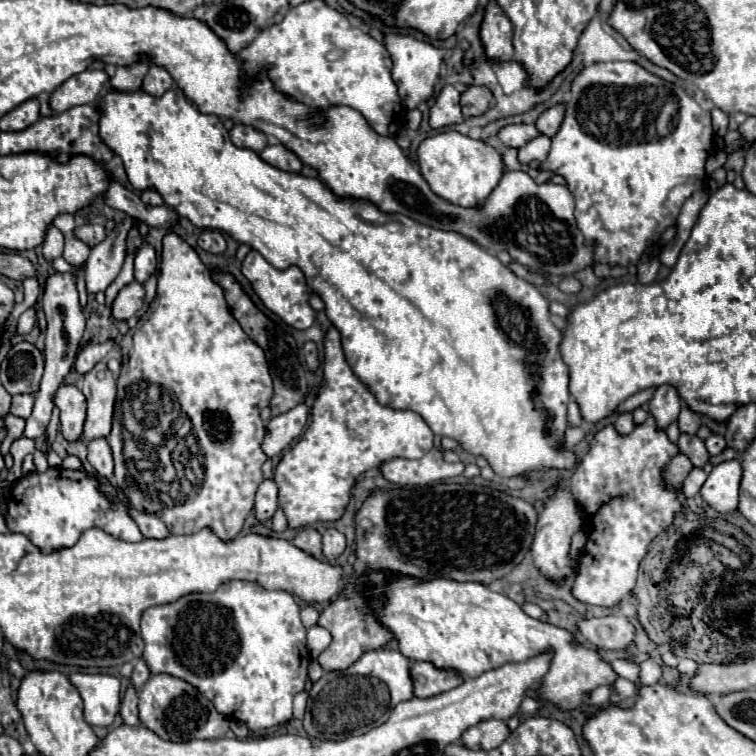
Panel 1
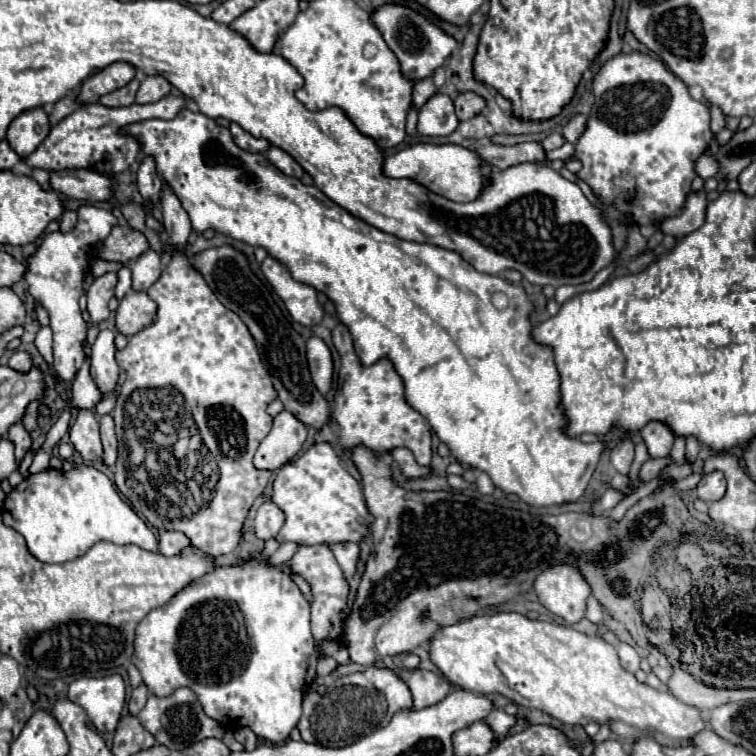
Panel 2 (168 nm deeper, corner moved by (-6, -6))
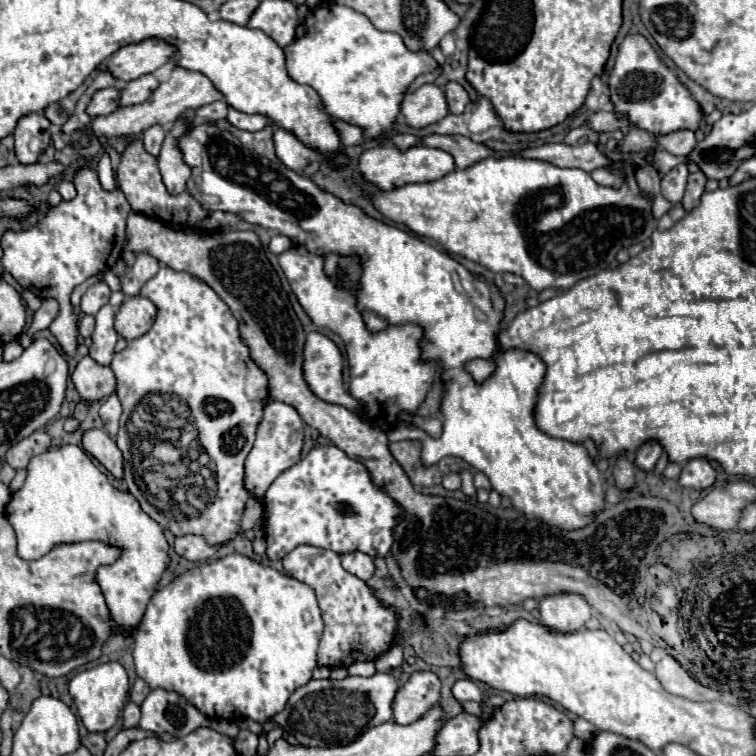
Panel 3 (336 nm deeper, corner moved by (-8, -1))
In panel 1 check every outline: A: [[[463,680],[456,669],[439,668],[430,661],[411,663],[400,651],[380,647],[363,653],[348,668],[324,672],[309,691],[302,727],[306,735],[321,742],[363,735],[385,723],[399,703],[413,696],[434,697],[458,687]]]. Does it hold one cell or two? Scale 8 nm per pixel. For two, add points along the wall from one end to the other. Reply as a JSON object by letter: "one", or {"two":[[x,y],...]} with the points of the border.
{"A":{"two":[[411,663],[410,678],[414,695]]}}

